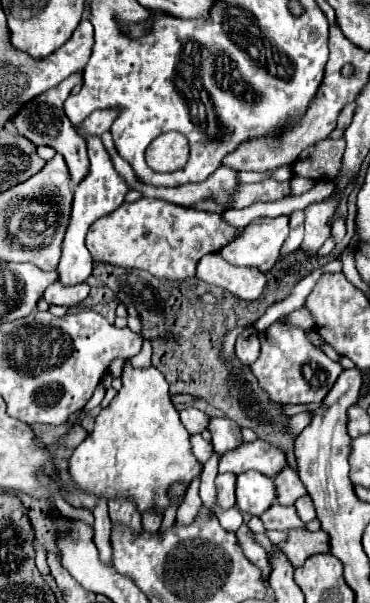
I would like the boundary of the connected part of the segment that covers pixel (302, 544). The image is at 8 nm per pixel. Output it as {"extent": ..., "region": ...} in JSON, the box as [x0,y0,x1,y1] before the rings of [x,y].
{"extent":[282,531,330,567],"region":[[[288,531],[288,541],[282,543],[284,553],[292,561],[294,567],[300,567],[310,555],[316,553],[328,553],[330,551],[330,541],[324,531]]]}

